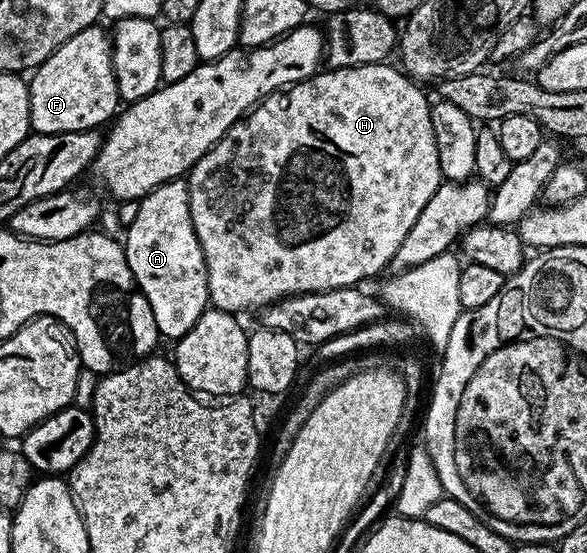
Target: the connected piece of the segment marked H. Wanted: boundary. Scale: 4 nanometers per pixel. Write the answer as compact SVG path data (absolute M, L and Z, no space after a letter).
M381 63L345 69L325 68L317 71L313 77L270 94L238 118L230 131L226 131L222 139L218 139L218 143L210 147L206 155L202 155L202 159L198 159L198 163L194 163L188 170L186 180L190 219L194 223L194 231L198 235L206 263L208 300L215 308L233 315L241 315L247 309L263 311L266 306L283 297L293 297L295 293L322 293L326 289L359 286L361 281L383 274L380 272L387 267L388 261L390 265L398 247L402 247L402 239L406 239L410 227L414 227L414 221L418 215L422 215L422 207L430 203L430 195L434 195L442 183L438 147L434 143L434 131L430 123L429 98L424 98L420 90L423 88L413 78L393 65Z

